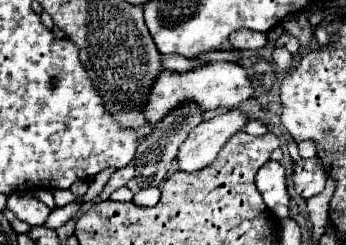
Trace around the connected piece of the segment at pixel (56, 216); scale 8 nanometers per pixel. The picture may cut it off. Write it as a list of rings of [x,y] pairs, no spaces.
[[[74,201],[74,203],[68,203],[68,205],[64,205],[64,207],[52,209],[52,211],[50,211],[50,217],[48,217],[48,221],[46,221],[46,227],[50,227],[50,229],[62,227],[68,219],[72,219],[72,217],[78,213],[78,207],[80,207],[80,203]]]

